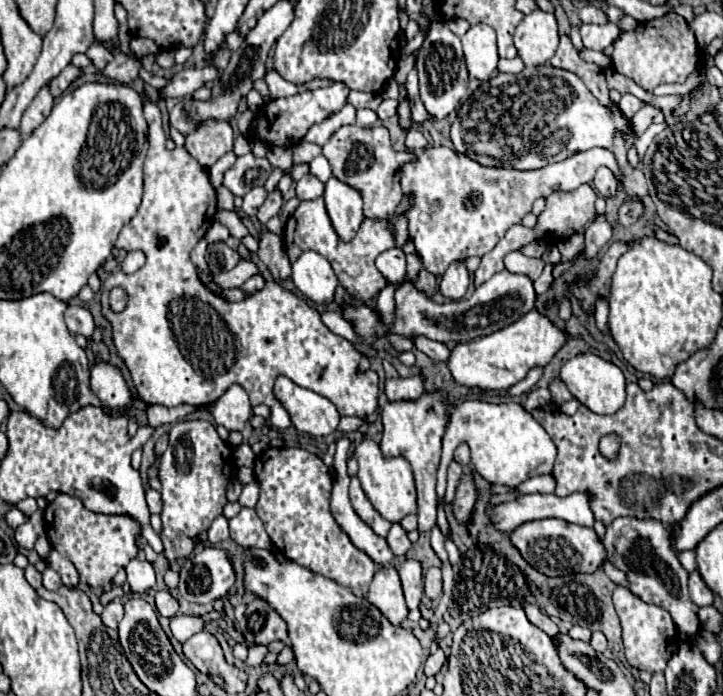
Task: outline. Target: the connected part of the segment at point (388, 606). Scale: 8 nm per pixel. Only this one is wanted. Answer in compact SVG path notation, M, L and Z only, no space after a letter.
M382 568L376 572L370 592L368 592L368 602L374 604L394 626L398 626L406 616L408 608L404 602L402 594L402 584L398 582L398 572L396 568Z

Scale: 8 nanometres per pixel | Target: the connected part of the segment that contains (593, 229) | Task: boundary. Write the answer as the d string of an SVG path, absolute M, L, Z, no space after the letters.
M598 214L594 218L594 222L586 228L586 248L584 248L584 254L590 258L590 256L596 256L598 250L612 238L612 228L610 228L610 222L606 220L604 214Z

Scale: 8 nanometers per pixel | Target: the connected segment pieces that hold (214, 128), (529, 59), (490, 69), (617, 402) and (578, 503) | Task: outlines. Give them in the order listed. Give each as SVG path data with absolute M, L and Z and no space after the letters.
M206 122L194 134L186 136L186 150L210 168L218 158L232 150L232 128L228 122Z
M534 10L524 16L514 34L514 46L526 66L544 66L558 48L558 26L554 14Z
M476 24L460 40L464 46L464 58L470 76L478 78L480 82L490 80L498 64L494 30L486 24Z
M590 352L588 354L578 354L576 358L568 360L560 370L560 378L566 382L572 396L596 414L614 414L624 406L626 378L624 378L622 370L616 364L606 362L596 354L590 354Z
M578 492L564 496L564 498L560 498L556 494L526 494L526 496L512 500L512 502L502 502L502 504L492 506L488 510L488 516L490 516L490 524L500 532L510 532L510 530L514 530L514 526L520 526L522 522L542 520L542 518L560 518L560 520L566 520L572 524L592 528L594 526L594 514L592 514L588 502L590 502L590 496L578 494Z

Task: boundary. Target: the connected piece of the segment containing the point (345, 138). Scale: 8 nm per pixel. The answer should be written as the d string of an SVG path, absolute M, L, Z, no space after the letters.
M356 124L342 126L332 134L332 138L322 146L324 158L330 162L332 174L360 190L364 198L364 216L366 218L390 218L394 216L396 206L402 200L400 190L400 170L406 162L414 160L412 152L396 152L390 144L388 130L378 128L360 128Z

